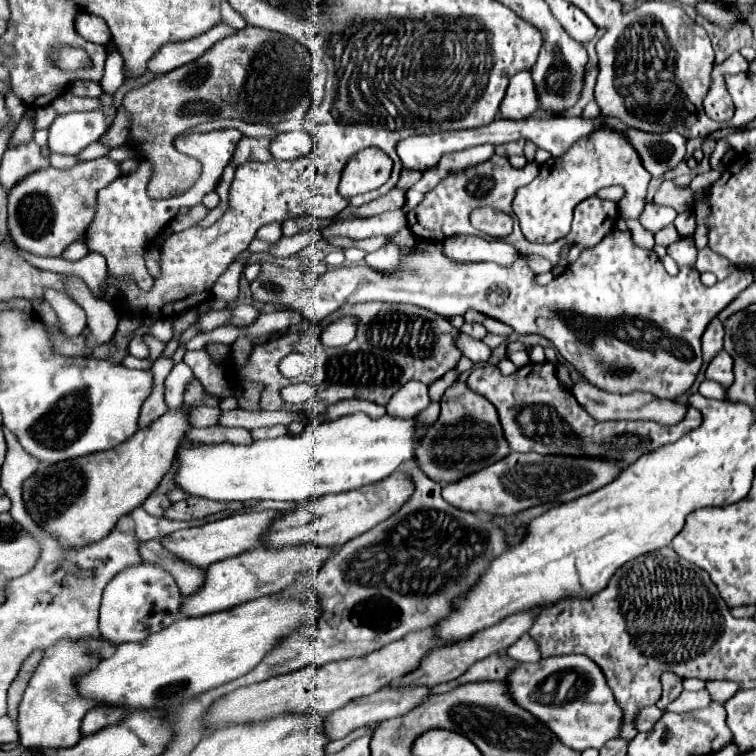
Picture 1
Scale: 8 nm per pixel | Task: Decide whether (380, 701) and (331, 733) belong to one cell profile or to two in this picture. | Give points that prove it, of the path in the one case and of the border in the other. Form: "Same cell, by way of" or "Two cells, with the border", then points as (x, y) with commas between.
Same cell, by way of (353, 713)

